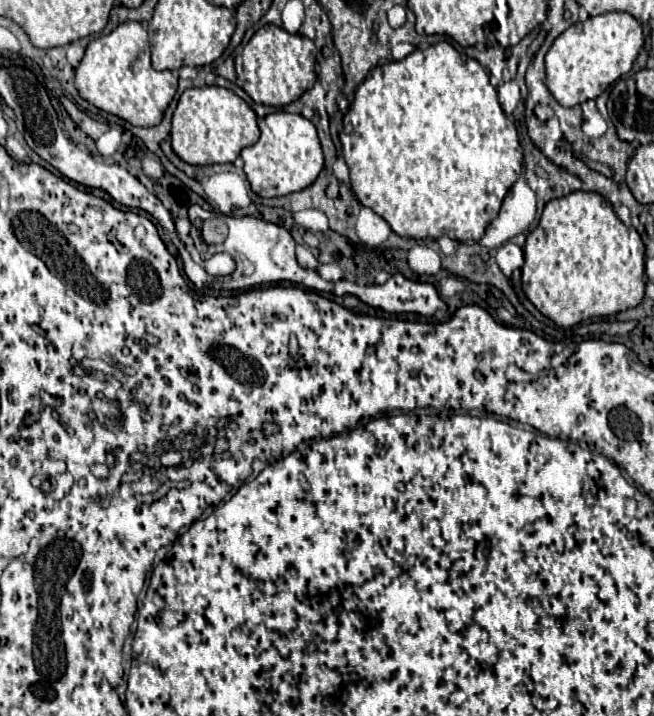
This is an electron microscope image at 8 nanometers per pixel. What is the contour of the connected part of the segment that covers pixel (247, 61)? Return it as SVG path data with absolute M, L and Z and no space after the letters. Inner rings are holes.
M274 24L262 26L250 38L250 42L244 46L242 60L244 60L244 76L246 76L242 88L256 104L276 106L276 108L286 106L296 98L300 98L316 82L314 42L302 34L290 34Z

